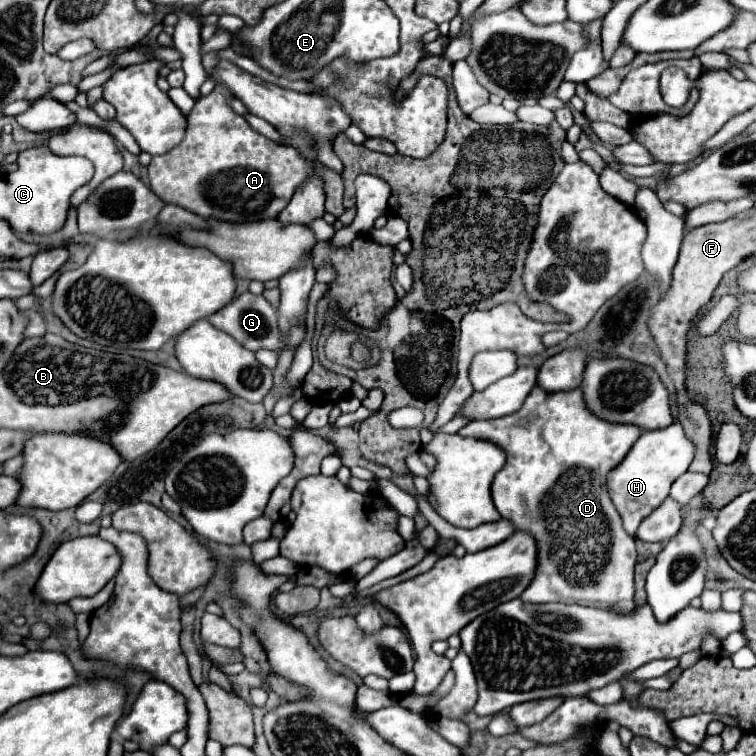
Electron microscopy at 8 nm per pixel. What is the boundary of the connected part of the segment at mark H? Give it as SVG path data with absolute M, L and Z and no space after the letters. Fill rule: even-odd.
M670 424L668 428L644 432L634 442L630 452L622 460L622 464L618 464L618 468L612 468L608 472L606 486L608 486L610 498L612 498L618 514L622 516L624 528L630 536L634 536L640 522L646 516L650 516L650 512L654 512L654 508L658 508L658 504L662 504L662 500L666 500L672 482L688 470L692 458L694 458L694 446L684 436L682 426Z

